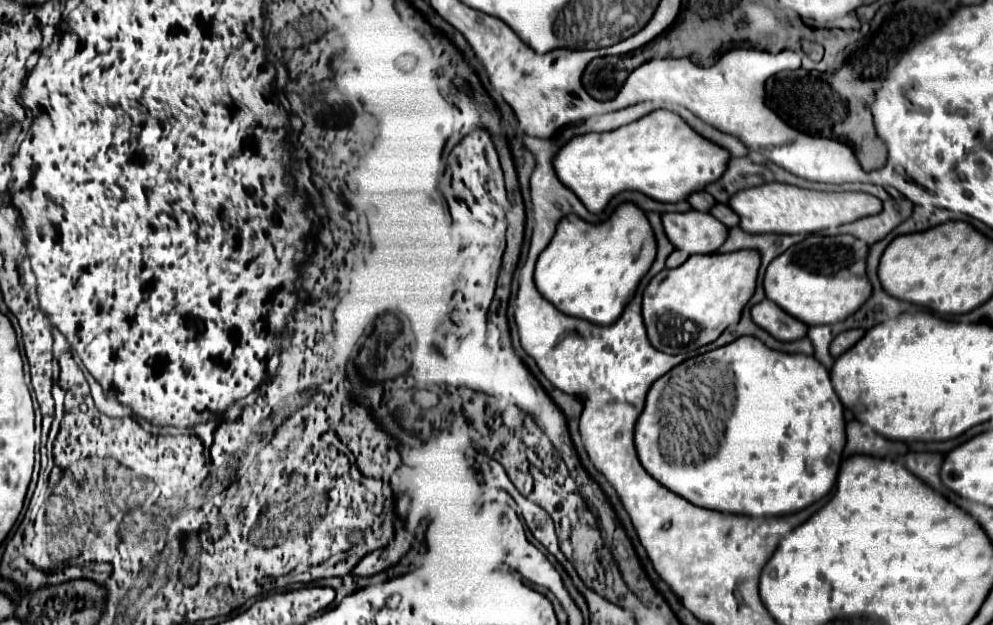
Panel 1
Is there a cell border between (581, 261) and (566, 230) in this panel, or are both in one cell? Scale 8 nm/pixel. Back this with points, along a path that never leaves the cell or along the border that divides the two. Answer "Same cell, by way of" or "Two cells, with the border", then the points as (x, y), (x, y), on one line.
Same cell, by way of (582, 243)

